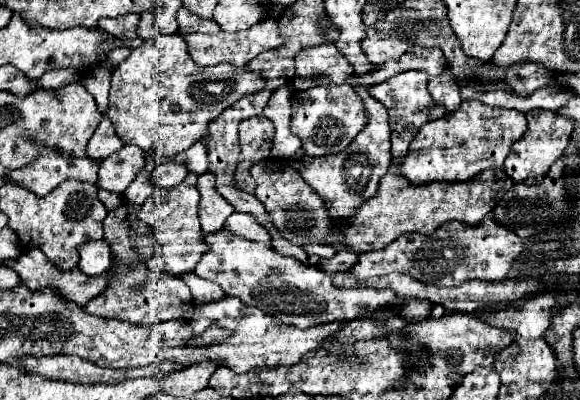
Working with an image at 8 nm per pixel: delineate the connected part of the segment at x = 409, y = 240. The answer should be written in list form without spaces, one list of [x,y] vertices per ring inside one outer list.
[[[489,212],[477,226],[453,220],[439,226],[439,230],[435,230],[431,236],[403,234],[403,238],[391,242],[387,250],[359,254],[359,262],[353,272],[363,282],[391,272],[403,272],[425,284],[459,286],[465,280],[503,280],[521,252],[523,242],[517,238],[517,234],[501,226],[493,212]]]

